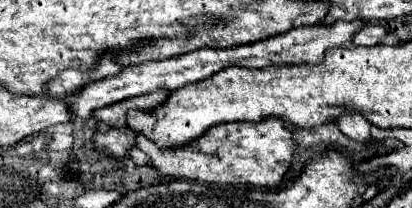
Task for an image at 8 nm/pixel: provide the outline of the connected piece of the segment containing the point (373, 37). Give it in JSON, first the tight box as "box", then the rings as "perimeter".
{"box":[353,23,389,45],"perimeter":[[[371,23],[371,25],[365,25],[365,29],[361,29],[361,31],[353,37],[353,43],[355,43],[355,45],[377,45],[377,43],[383,39],[383,35],[387,35],[387,33],[389,33],[387,27]]]}

